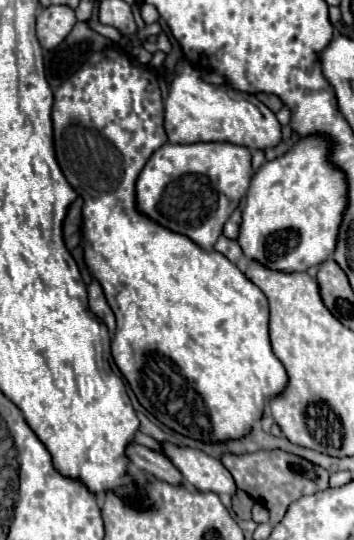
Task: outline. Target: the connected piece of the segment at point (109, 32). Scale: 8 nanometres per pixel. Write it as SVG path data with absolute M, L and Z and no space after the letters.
M92 19L89 20L89 25L94 31L105 36L106 38L108 38L113 42L118 42L122 38L121 34L111 26L103 25Z

